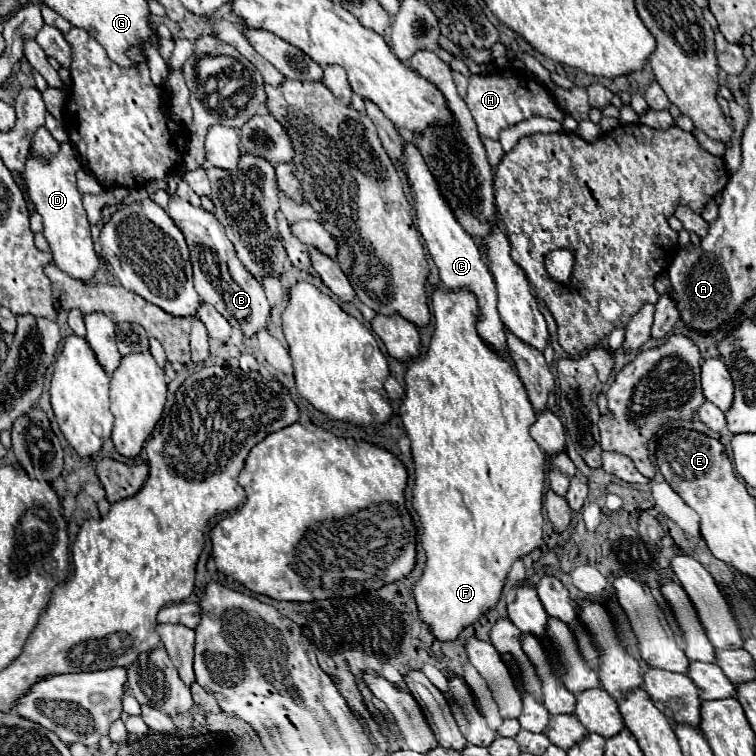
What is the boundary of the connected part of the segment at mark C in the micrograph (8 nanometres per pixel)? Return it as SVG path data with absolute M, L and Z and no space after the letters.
M404 141L402 149L404 149L404 173L410 181L412 191L414 191L414 209L416 209L416 219L418 219L418 231L426 241L426 247L430 251L432 261L440 269L442 283L448 289L468 287L476 293L478 305L480 305L480 315L482 315L482 319L478 321L478 333L492 349L504 351L506 349L504 323L500 321L500 315L496 311L496 285L492 281L492 275L488 273L488 265L484 261L484 255L480 253L476 241L458 223L456 215L452 213L448 201L444 199L444 195L438 187L436 177L430 173L428 165L424 163L420 149L410 141Z

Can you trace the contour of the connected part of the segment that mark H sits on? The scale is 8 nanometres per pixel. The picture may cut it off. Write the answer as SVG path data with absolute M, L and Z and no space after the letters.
M508 71L502 75L472 75L468 79L466 105L478 125L478 131L488 139L498 139L500 131L536 115L556 121L562 121L564 117L564 111L556 105L554 99L550 99L550 93L532 77L518 71Z

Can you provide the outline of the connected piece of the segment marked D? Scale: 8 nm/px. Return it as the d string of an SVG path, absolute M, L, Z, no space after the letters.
M65 142L62 143L58 155L50 159L36 157L34 153L30 153L24 167L24 179L28 187L28 197L34 203L36 211L42 215L42 223L44 223L42 233L50 245L56 267L68 273L70 277L88 283L98 269L98 257L94 253L90 223L86 219L86 211L80 201L80 191L76 187L78 169L80 169L80 161L76 147L70 142Z

